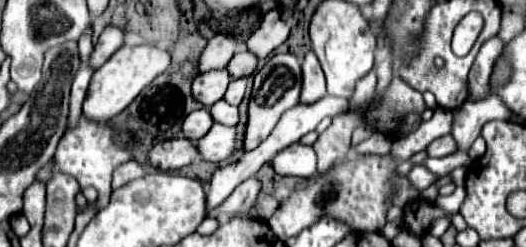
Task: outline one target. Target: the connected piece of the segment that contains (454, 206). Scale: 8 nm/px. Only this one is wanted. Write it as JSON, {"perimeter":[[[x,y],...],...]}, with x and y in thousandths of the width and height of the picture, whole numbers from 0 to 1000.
{"perimeter":[[[871,753],[871,761],[863,769],[863,785],[856,785],[856,794],[833,794],[829,818],[833,818],[833,834],[844,834],[844,850],[856,850],[856,858],[863,866],[863,858],[871,858],[871,842],[875,842],[875,826],[878,826],[882,785],[886,785],[882,761]]]}

